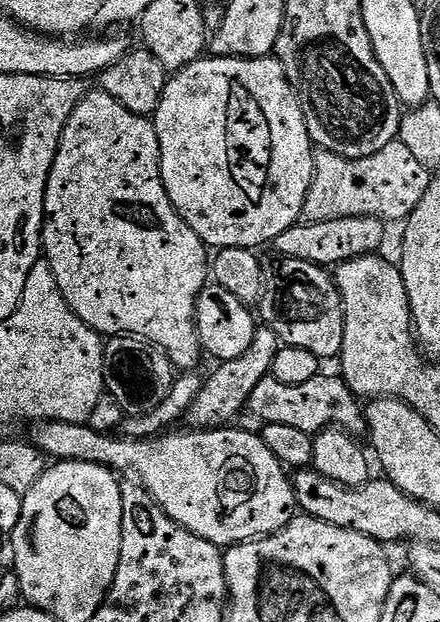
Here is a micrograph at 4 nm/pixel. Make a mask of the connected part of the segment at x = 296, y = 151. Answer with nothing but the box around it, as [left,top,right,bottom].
[154,56,314,250]

